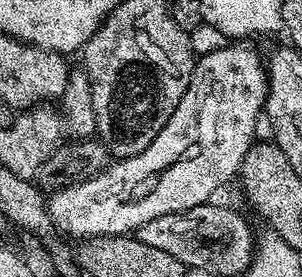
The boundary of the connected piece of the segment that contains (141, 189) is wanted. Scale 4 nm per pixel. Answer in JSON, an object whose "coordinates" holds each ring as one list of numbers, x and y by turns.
{"coordinates":[[234,41,226,43,217,50,201,56,194,64,191,75,190,85,186,89,186,93,182,97,182,101,178,101,178,109,174,109,174,113,170,117,170,121,166,121,166,125,162,129,162,133,158,133,158,137,154,137,154,141,150,145,146,145,146,149,142,149,142,153,138,153,129,159,122,159,113,162,105,171,98,173,92,179,87,179,81,183,75,183,69,187,63,187,60,191,51,192,50,198,47,200,47,208,49,217,55,230,61,236,76,239,75,241,83,241,85,239,93,239,99,235,127,235,135,233,139,227,146,225,146,221,154,221,154,217,164,217,166,213,178,213,186,209,194,209,198,205,209,202,213,198,212,195,219,189,223,183,228,183,237,178,240,173,240,166,246,157,246,153,252,148,254,140,257,138,256,122,258,117,265,110,265,99,268,89,268,75,265,71,265,61,261,52,255,51,254,48,248,47,245,42]]}

